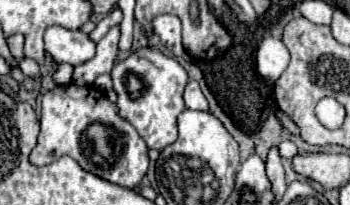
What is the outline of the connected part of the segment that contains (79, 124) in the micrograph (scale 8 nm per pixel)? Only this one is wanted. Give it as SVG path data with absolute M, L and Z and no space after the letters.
M56 85L42 97L40 135L30 153L32 165L50 165L62 155L70 155L84 171L90 171L110 183L136 187L148 169L148 147L136 129L118 117L116 105L110 103L96 87Z

